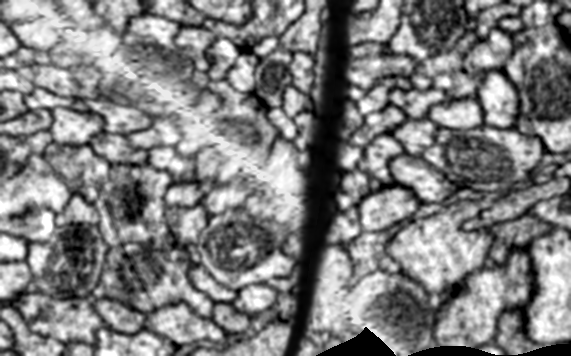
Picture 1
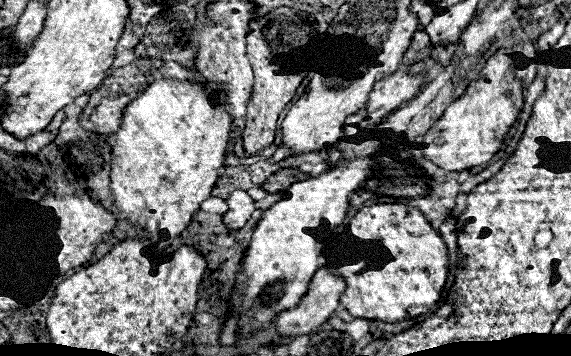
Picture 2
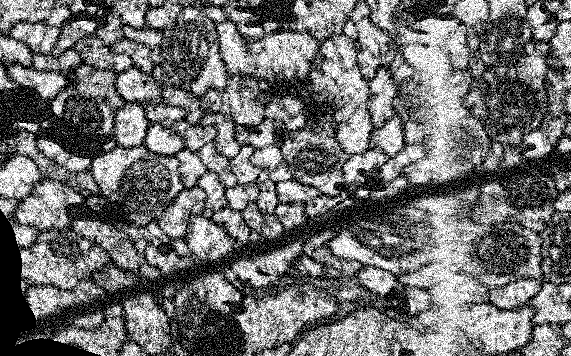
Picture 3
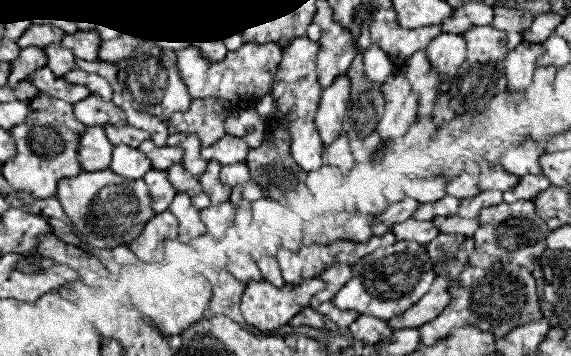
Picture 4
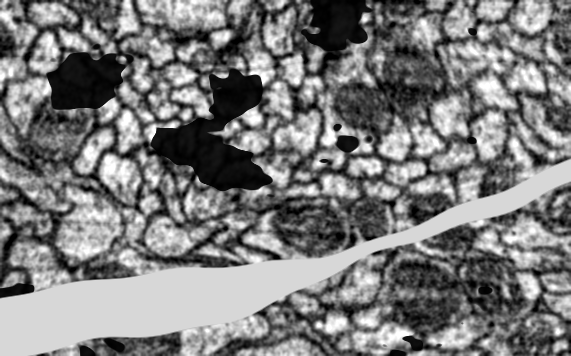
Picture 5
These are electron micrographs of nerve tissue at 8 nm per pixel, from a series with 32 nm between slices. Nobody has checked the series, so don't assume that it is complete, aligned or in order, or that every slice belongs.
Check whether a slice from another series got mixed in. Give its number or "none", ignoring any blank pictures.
2

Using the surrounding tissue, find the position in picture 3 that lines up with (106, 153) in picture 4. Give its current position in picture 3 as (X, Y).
(141, 130)

